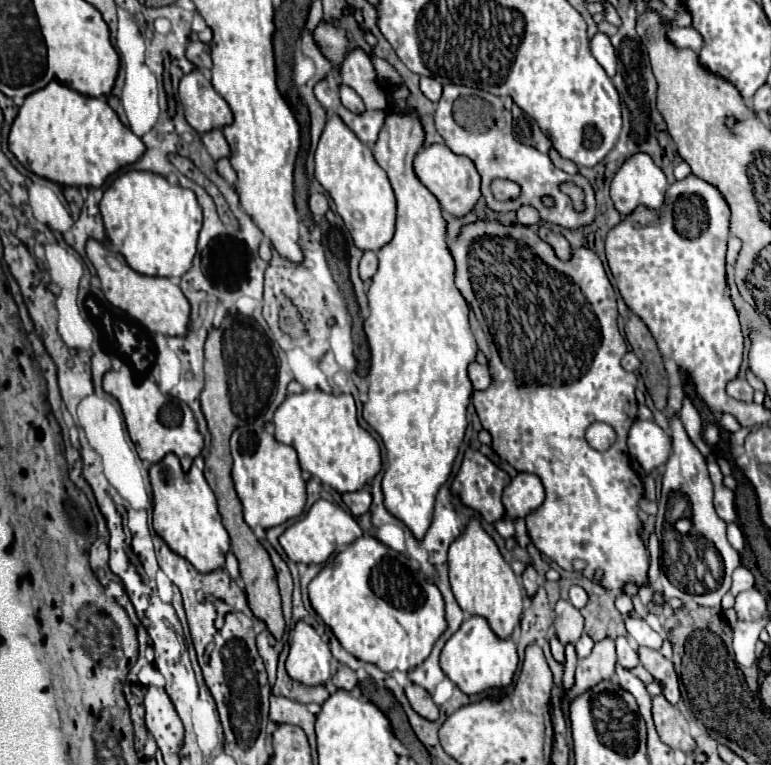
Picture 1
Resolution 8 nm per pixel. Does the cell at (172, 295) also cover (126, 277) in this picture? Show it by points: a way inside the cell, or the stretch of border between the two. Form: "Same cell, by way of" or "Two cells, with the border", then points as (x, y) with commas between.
Same cell, by way of (149, 285)

